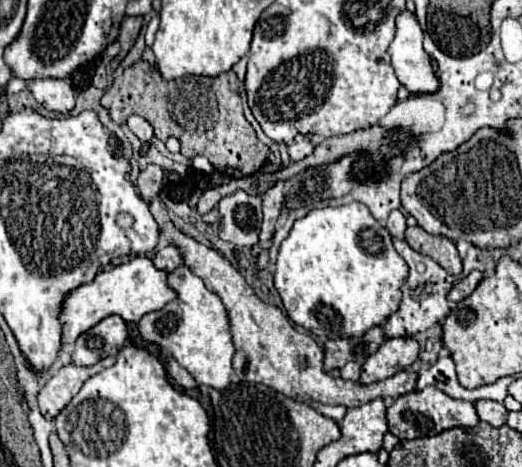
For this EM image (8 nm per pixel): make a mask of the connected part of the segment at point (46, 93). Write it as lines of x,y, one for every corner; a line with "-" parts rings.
30,80
28,86
34,98
50,112
68,114
76,106
76,94
68,80

